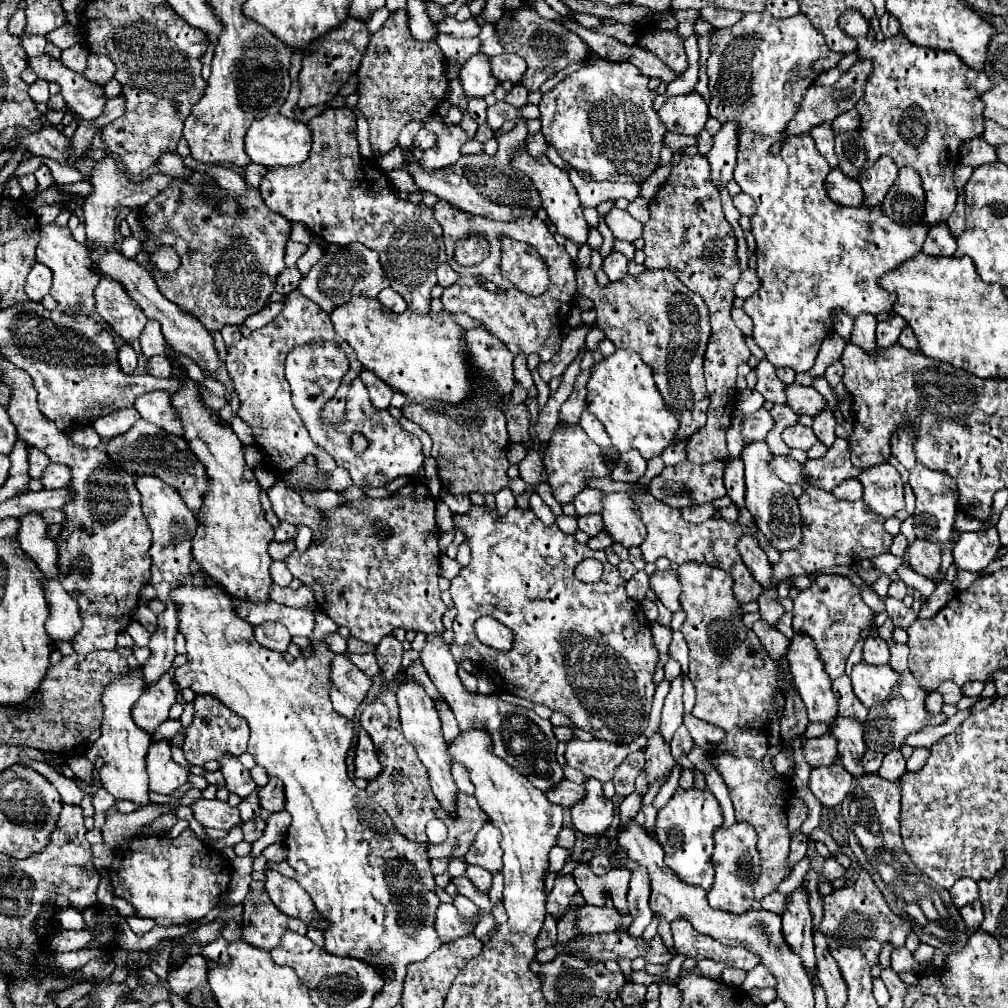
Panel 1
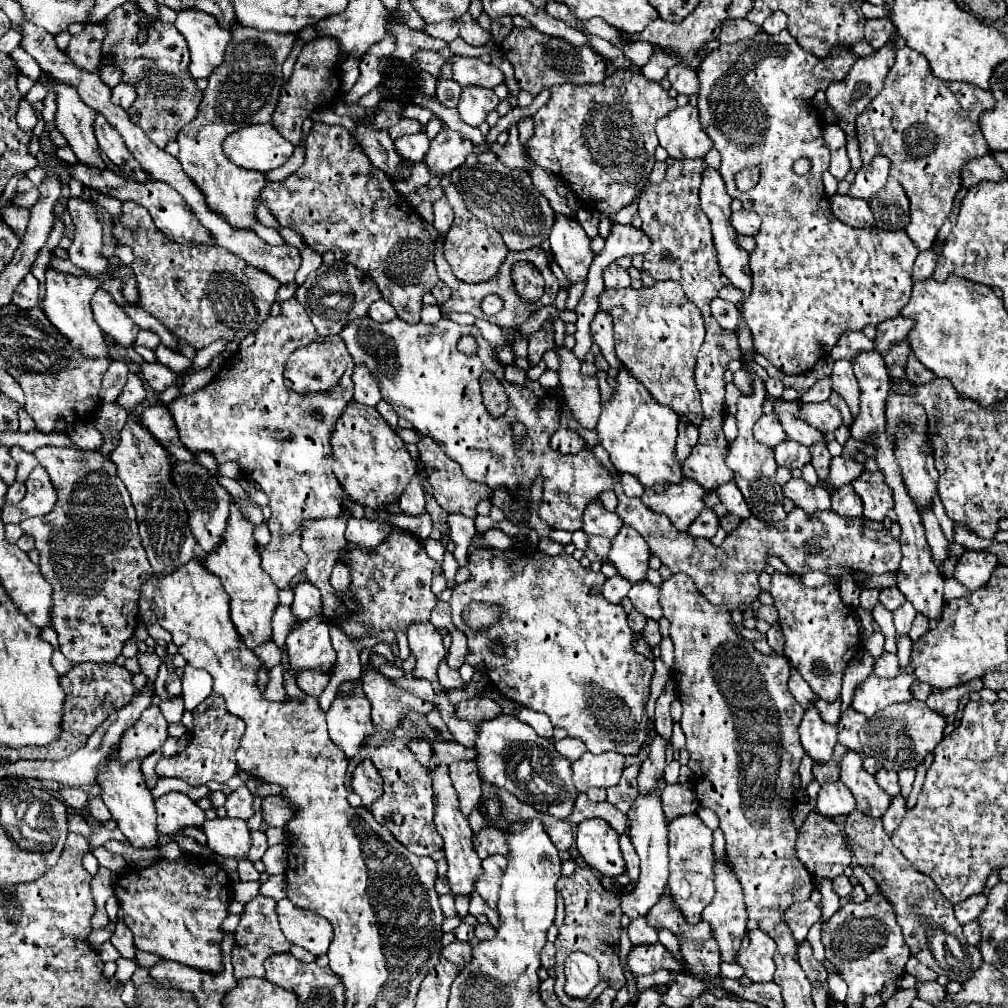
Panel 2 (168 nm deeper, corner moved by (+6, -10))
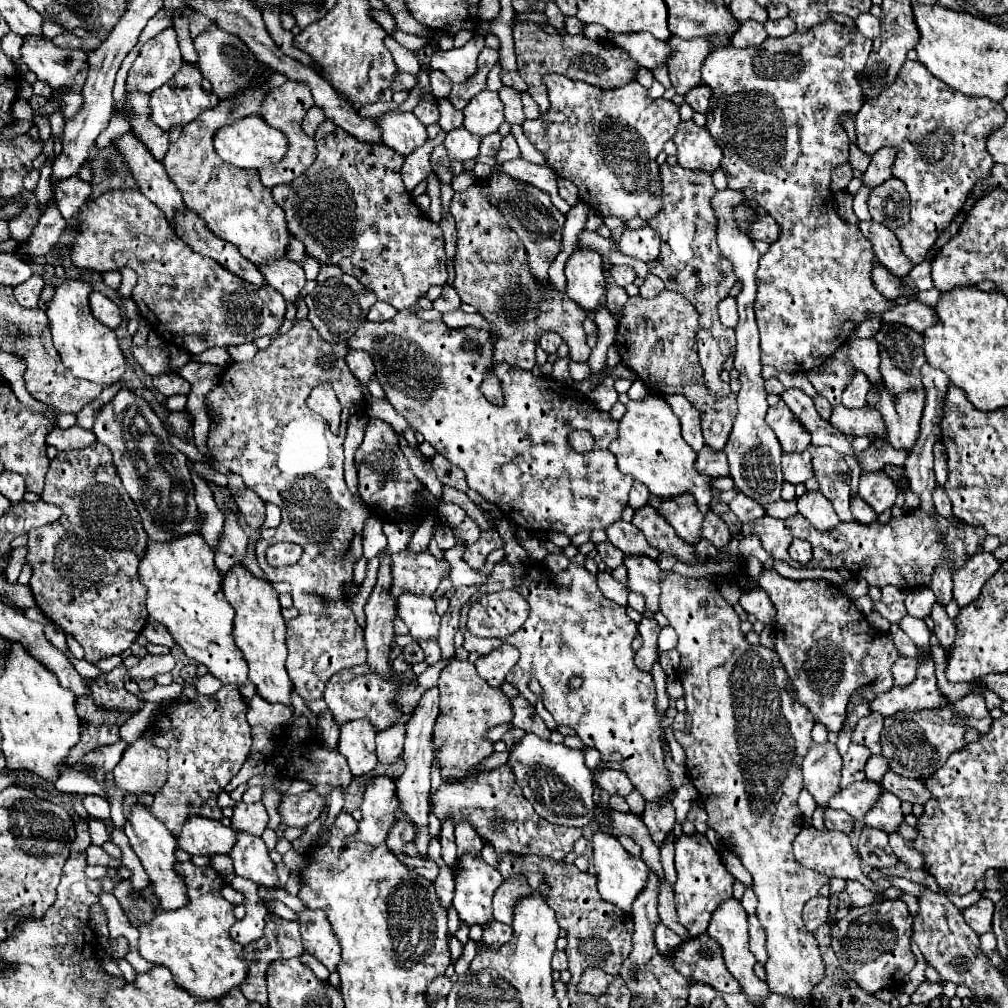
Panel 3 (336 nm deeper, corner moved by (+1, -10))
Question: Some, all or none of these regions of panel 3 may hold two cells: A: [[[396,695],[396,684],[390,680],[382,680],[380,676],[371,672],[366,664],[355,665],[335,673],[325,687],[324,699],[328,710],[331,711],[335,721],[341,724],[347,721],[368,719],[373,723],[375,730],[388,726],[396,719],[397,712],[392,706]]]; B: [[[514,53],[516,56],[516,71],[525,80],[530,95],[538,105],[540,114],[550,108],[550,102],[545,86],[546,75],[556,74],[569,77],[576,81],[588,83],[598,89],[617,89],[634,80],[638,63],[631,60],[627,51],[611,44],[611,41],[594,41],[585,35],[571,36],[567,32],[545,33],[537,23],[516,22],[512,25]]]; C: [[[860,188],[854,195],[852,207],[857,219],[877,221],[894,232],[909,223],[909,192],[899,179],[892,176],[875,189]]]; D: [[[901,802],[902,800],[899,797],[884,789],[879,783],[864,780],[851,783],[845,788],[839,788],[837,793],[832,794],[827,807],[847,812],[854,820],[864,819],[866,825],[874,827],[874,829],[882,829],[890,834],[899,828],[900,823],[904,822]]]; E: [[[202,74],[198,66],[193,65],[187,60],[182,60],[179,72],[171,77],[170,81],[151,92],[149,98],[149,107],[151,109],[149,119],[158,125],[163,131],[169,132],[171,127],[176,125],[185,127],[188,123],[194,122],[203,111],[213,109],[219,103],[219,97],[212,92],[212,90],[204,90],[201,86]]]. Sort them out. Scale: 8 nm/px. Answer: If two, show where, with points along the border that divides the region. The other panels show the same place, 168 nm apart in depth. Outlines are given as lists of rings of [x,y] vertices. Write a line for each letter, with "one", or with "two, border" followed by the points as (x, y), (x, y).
A: one
B: one
C: two, border (870, 190), (866, 205), (872, 219)
D: two, border (880, 786), (878, 795), (874, 803), (864, 814), (864, 818)
E: one

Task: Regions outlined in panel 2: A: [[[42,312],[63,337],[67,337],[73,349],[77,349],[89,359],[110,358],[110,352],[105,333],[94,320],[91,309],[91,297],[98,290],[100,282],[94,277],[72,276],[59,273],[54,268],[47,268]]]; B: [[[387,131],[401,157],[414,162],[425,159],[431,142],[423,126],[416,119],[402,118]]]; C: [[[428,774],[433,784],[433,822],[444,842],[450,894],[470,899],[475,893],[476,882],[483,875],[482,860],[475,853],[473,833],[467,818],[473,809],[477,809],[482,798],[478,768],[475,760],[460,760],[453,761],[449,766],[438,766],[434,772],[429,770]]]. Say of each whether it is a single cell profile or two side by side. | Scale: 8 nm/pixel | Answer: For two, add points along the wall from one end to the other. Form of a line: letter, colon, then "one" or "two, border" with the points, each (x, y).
A: one
B: two, border (423, 130), (407, 134), (392, 139)
C: two, border (449, 766), (448, 775), (457, 795), (458, 808), (466, 818)

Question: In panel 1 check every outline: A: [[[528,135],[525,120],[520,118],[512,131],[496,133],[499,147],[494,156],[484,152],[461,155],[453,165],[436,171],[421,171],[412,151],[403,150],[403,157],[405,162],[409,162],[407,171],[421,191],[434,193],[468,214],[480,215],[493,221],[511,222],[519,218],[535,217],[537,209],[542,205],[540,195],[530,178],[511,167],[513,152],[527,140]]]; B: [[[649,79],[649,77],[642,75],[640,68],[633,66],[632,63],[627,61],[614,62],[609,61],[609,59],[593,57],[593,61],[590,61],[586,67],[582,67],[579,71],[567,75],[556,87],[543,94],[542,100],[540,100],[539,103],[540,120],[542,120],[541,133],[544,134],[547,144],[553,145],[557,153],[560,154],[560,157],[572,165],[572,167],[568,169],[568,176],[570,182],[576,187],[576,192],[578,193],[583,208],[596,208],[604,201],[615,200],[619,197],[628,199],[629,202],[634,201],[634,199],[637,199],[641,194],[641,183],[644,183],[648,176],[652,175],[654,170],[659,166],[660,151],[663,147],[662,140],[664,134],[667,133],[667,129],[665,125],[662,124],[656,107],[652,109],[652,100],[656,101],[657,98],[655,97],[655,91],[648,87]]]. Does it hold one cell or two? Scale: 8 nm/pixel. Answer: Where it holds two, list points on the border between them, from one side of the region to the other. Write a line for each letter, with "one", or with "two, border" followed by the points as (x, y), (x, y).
A: one
B: two, border (572, 167), (585, 179), (638, 182), (640, 184)

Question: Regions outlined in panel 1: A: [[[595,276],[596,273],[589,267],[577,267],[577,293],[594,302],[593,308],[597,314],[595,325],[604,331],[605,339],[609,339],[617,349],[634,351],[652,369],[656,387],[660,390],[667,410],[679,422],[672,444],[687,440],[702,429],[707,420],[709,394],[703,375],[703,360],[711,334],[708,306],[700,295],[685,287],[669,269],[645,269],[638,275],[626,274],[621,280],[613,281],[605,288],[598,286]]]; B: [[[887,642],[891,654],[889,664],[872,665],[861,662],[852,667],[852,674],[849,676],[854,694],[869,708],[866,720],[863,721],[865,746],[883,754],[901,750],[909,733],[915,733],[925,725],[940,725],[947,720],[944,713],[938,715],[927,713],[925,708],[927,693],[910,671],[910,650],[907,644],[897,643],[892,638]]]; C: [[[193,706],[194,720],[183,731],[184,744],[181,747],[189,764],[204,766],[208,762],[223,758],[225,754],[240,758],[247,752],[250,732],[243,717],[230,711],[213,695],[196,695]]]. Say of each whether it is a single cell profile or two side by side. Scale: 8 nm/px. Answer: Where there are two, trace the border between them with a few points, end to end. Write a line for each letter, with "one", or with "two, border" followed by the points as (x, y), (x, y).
A: one
B: two, border (888, 664), (896, 672), (898, 679), (888, 696), (869, 708)
C: one

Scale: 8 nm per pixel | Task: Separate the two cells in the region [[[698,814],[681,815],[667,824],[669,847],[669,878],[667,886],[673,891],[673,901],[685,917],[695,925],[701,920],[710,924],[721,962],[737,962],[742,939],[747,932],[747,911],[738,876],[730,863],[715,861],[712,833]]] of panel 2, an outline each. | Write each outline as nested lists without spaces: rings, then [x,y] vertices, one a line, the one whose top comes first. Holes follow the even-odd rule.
[[[698,814],[681,815],[667,824],[669,847],[669,878],[667,886],[673,891],[673,901],[685,917],[686,922],[695,925],[701,921],[702,912],[715,894],[714,853],[712,833],[700,820]]]
[[[715,861],[713,867],[715,878],[715,894],[712,901],[702,912],[701,920],[710,924],[713,940],[716,941],[721,962],[737,962],[742,939],[747,932],[747,911],[744,903],[744,893],[738,876],[734,874],[730,863]]]

